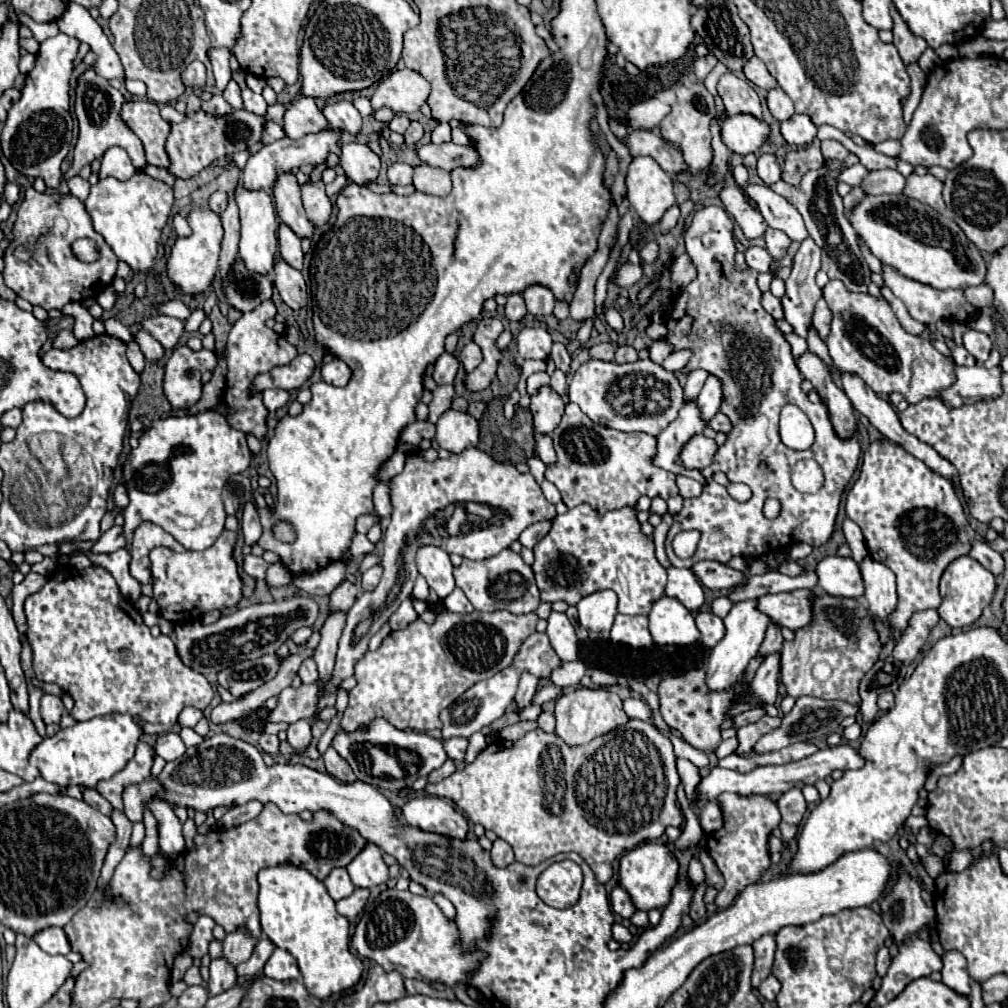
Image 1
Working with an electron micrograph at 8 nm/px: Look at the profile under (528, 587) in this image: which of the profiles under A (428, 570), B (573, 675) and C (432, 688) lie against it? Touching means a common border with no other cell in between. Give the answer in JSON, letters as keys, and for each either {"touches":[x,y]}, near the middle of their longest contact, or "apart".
{"A":{"touches":[454,577]},"B":"apart","C":{"touches":[505,609]}}

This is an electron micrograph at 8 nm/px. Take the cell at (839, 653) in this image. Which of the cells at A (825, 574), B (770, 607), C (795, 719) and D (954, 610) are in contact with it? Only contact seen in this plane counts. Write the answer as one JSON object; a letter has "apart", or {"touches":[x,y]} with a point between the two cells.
{"A":{"touches":[839,596]},"B":{"touches":[812,614]},"C":{"touches":[829,699]},"D":"apart"}

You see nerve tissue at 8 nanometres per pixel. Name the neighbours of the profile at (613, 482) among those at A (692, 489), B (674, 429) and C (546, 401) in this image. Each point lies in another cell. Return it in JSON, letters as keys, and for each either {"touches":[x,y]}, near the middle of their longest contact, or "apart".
{"A":{"touches":[676,484]},"B":{"touches":[655,463]},"C":{"touches":[561,417]}}

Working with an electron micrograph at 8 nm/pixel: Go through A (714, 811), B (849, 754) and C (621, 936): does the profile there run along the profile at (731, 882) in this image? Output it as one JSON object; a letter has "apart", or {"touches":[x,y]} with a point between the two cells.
{"A":{"touches":[722,818]},"B":{"touches":[740,793]},"C":"apart"}

